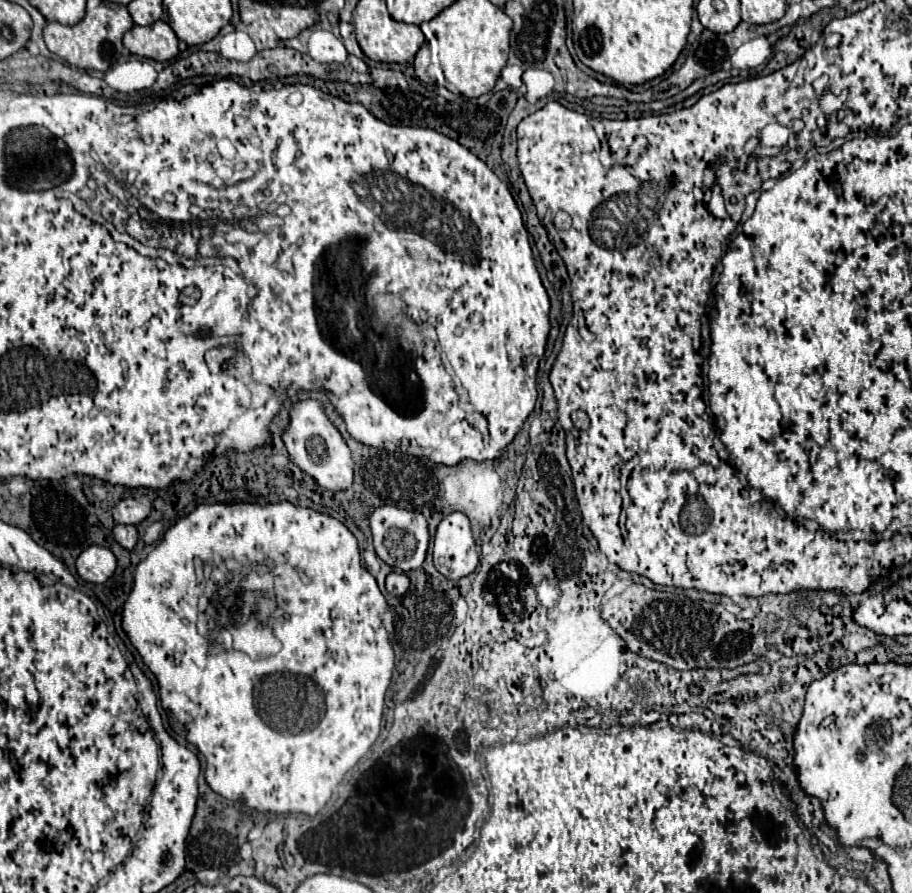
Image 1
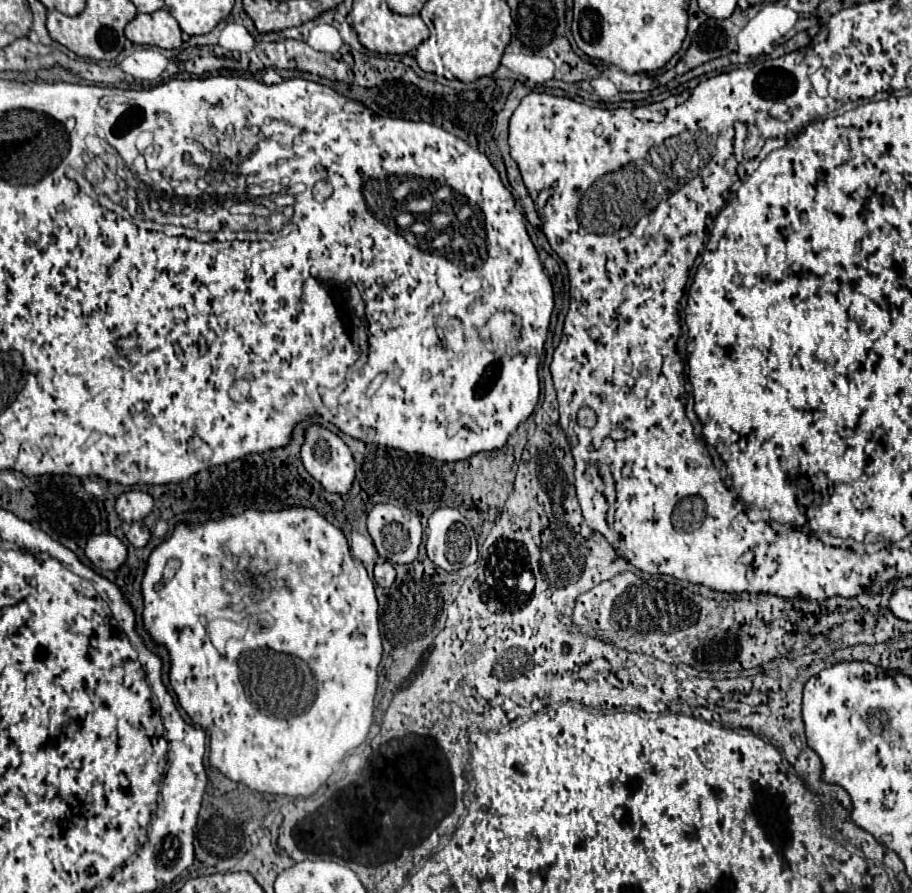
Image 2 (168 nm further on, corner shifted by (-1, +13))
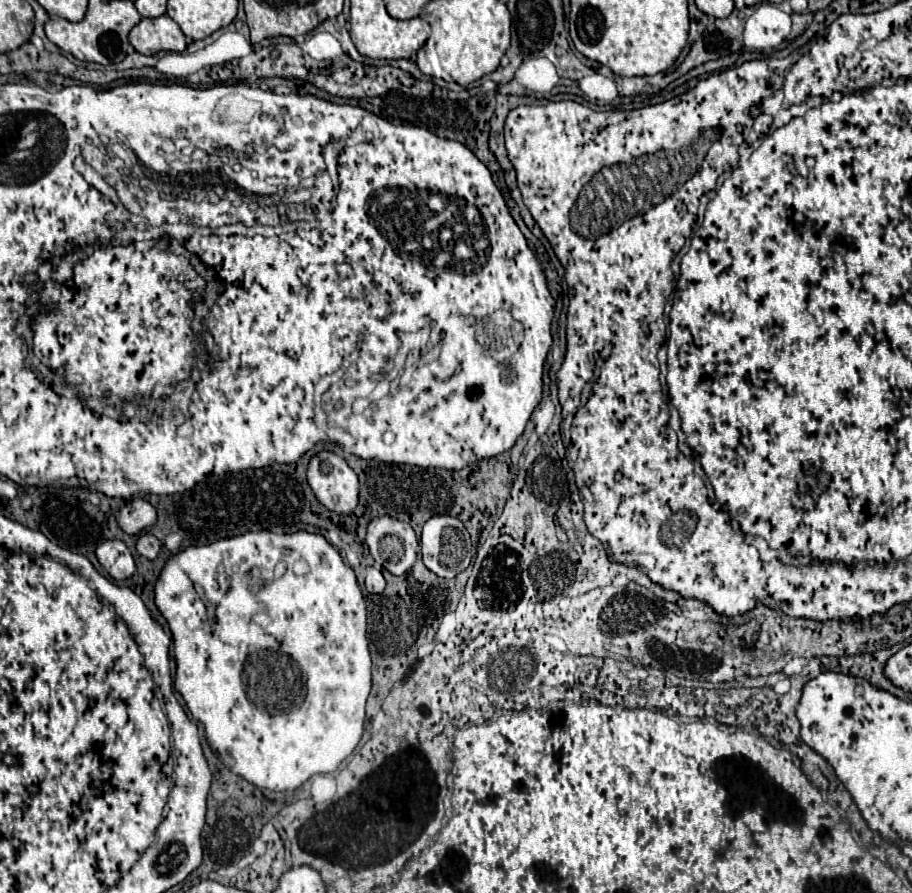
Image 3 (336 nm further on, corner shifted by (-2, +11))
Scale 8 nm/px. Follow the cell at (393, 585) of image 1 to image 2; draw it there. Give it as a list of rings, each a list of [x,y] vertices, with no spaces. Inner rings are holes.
[[[381,562],[381,564],[375,566],[375,582],[377,582],[379,586],[387,588],[387,586],[391,586],[391,584],[395,582],[395,578],[397,578],[397,572],[395,572],[393,564]]]

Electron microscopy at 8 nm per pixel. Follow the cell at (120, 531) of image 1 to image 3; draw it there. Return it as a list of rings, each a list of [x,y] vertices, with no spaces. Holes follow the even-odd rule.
[[[142,534],[138,538],[138,544],[136,544],[138,554],[142,554],[148,560],[154,560],[160,554],[160,548],[162,548],[160,540],[156,536],[152,536],[152,534]]]

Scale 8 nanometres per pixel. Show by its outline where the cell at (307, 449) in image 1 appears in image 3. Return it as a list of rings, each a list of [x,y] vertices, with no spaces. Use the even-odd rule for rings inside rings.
[[[318,452],[308,464],[308,484],[318,502],[334,514],[350,514],[358,506],[356,472],[336,454]]]

